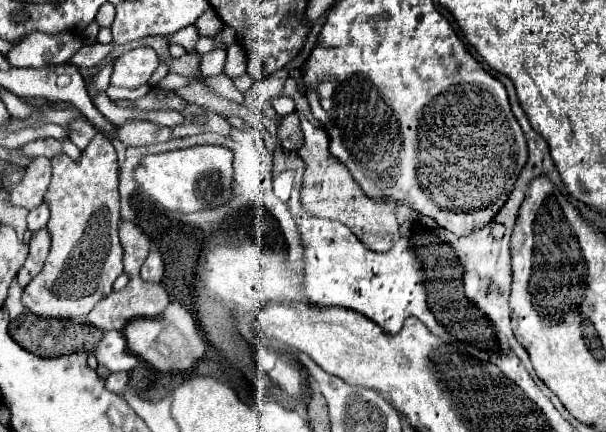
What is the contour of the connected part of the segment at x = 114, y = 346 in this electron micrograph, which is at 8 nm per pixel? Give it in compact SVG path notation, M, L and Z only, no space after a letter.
M110 331L102 337L102 341L98 343L96 351L94 351L96 359L100 365L106 365L112 373L116 371L132 371L140 359L132 353L128 353L126 345L124 345L124 335L122 331Z

